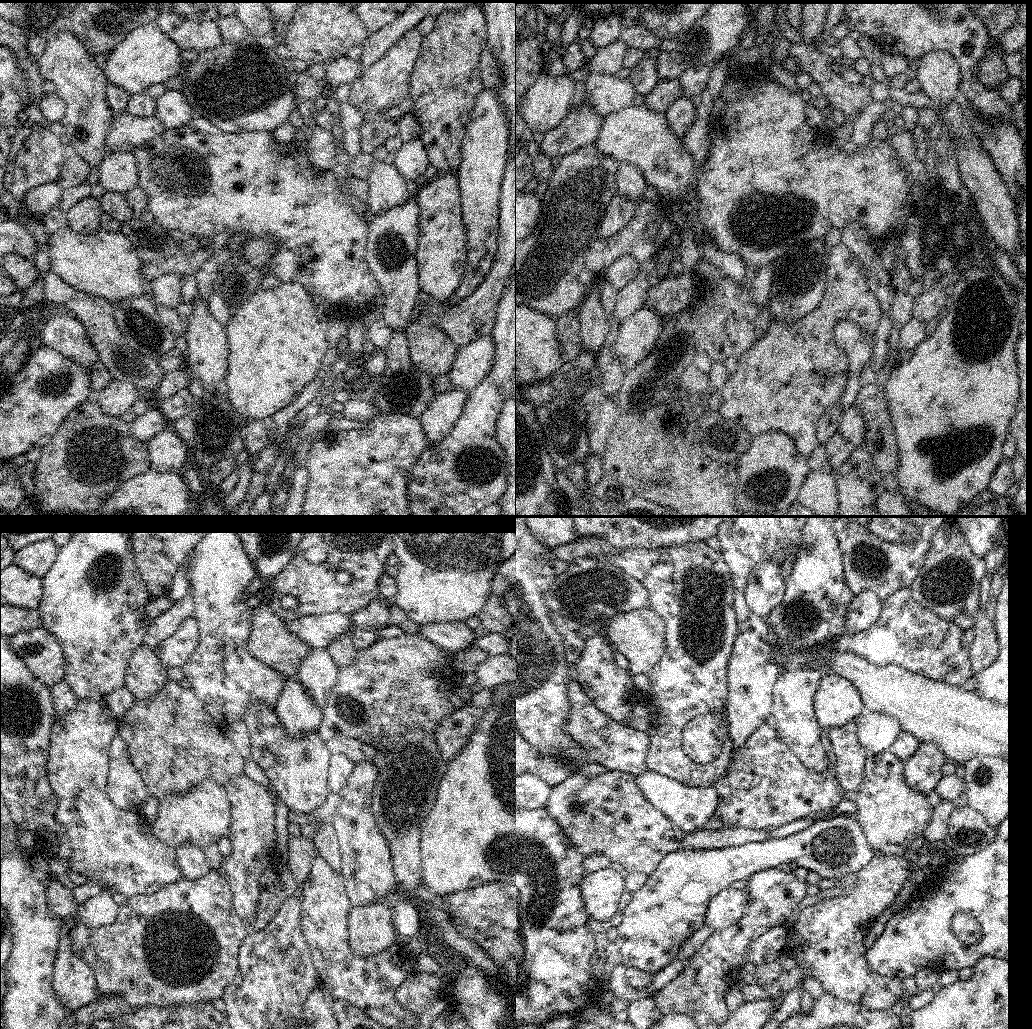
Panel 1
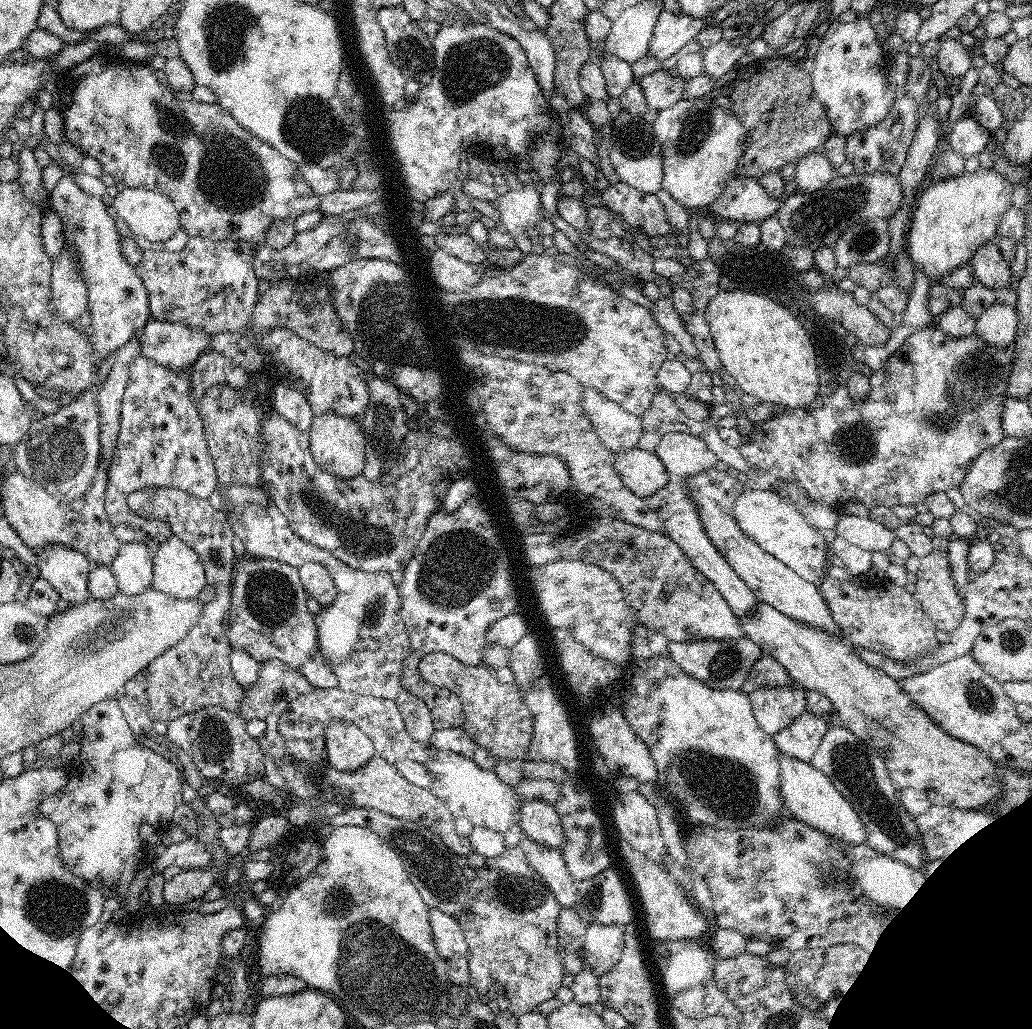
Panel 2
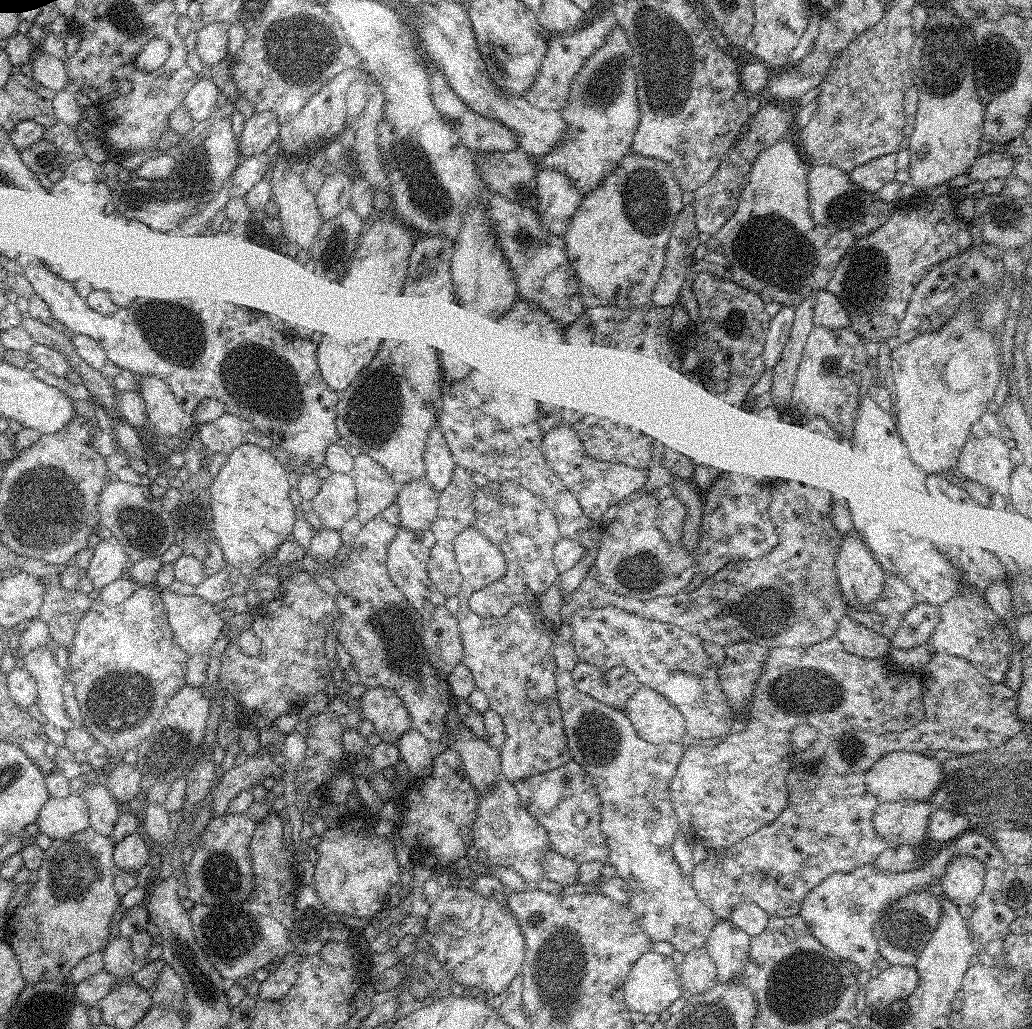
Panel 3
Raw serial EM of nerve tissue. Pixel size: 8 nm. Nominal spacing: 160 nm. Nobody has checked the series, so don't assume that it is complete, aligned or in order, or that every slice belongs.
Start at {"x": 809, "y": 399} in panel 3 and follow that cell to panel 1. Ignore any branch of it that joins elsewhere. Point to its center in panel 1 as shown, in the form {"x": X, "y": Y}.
{"x": 297, "y": 769}

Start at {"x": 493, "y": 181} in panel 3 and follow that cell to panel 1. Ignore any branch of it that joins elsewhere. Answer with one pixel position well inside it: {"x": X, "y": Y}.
{"x": 12, "y": 621}

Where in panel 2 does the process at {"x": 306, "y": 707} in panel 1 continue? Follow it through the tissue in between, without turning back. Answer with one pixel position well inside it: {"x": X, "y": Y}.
{"x": 540, "y": 823}

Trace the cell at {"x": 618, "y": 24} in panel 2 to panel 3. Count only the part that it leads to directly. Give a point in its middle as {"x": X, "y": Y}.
{"x": 63, "y": 818}

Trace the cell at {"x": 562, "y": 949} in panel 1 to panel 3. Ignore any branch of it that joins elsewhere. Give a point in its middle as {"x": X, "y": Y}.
{"x": 582, "y": 947}

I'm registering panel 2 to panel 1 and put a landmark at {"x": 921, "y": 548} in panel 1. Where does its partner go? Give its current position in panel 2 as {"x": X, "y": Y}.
{"x": 252, "y": 735}

